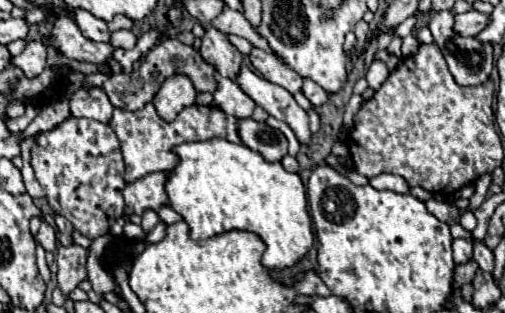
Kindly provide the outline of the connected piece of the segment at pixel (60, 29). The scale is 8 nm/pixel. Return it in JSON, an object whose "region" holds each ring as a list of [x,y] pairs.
{"region":[[[59,16],[53,22],[51,36],[53,36],[55,48],[71,60],[101,64],[107,58],[111,58],[111,54],[115,52],[115,48],[111,44],[93,42],[93,40],[85,38],[81,34],[81,30],[77,28],[77,24],[69,16]]]}

